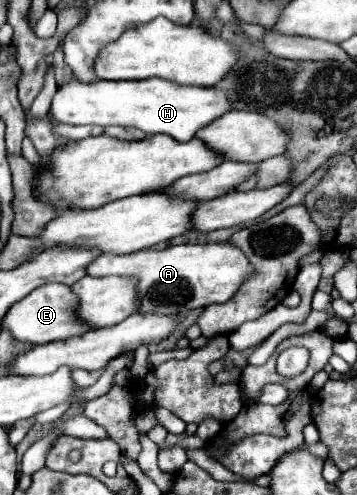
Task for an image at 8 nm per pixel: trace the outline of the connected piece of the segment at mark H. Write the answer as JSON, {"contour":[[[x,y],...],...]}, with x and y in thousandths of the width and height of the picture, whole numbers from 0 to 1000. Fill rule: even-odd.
{"contour":[[[193,158],[165,170],[137,230],[176,251],[272,251],[272,255],[378,255],[406,271],[468,271],[501,287],[529,287],[552,263],[574,259],[630,226],[653,222],[653,206],[613,178],[513,174],[479,162],[417,158],[384,166],[272,162],[232,170]]]}

